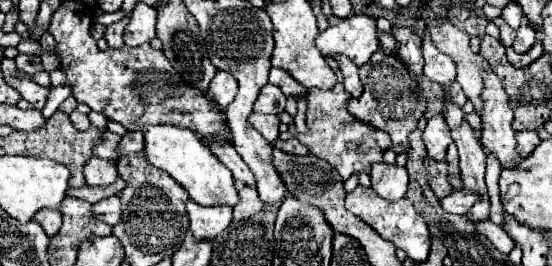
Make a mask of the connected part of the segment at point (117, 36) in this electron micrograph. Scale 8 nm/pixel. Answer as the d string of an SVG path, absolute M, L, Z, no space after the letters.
M120 20L120 22L104 28L104 40L108 42L110 48L120 48L120 46L124 46L124 42L122 42L122 32L124 32L124 28L126 28L126 22L124 22L124 20Z

